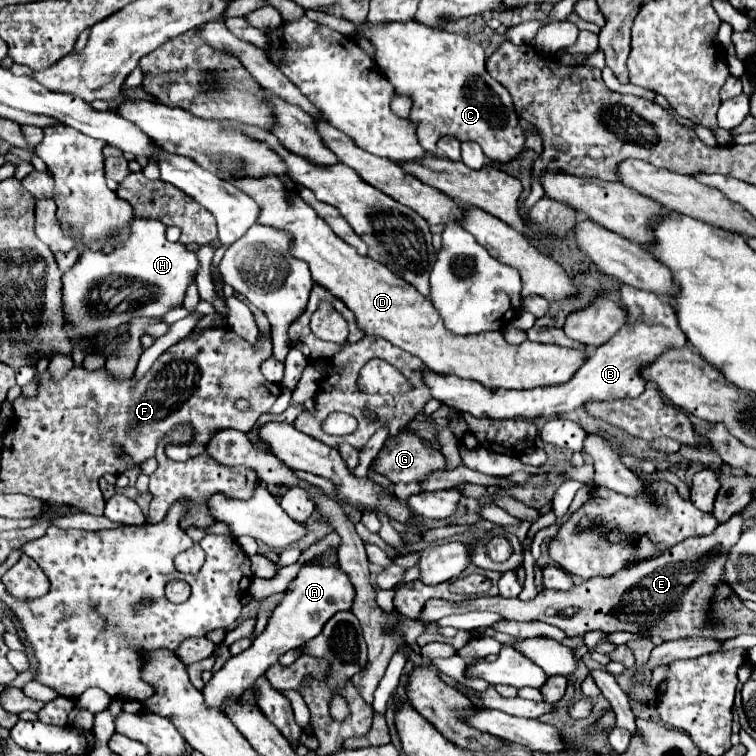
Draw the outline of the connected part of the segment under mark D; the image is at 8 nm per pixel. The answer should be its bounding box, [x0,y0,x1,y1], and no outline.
[226,176,586,390]

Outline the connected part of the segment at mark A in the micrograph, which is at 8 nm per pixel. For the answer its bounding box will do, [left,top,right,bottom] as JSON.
[202,558,356,710]

